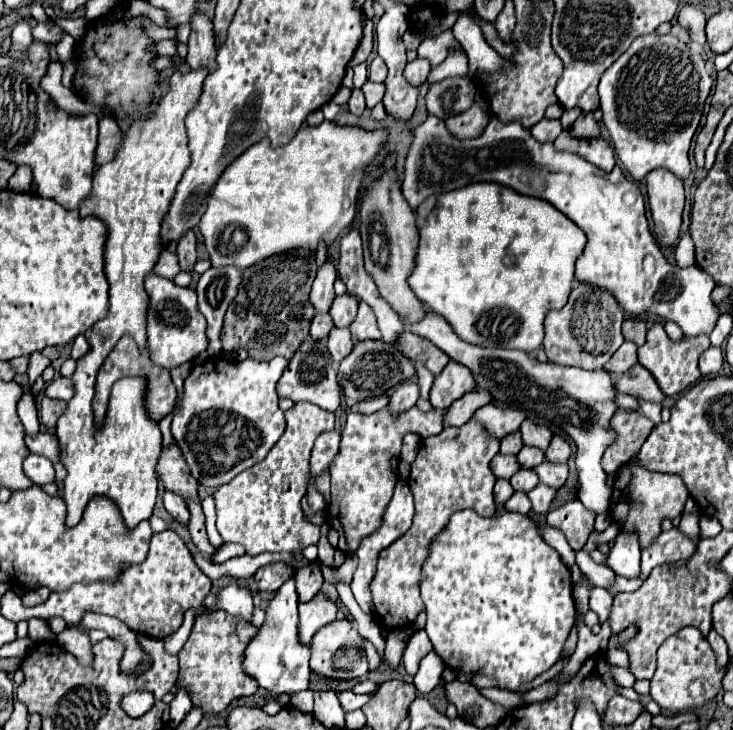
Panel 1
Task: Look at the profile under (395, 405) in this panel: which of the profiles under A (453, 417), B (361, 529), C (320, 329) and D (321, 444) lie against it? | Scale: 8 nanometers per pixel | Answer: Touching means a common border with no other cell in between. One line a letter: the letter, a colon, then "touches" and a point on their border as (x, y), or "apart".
A: apart
B: touches (400, 413)
C: apart
D: apart

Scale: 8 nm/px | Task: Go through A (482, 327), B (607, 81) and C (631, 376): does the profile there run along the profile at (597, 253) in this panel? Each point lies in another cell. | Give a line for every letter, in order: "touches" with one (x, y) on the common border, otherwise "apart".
A: touches (538, 198)
B: touches (626, 173)
C: apart

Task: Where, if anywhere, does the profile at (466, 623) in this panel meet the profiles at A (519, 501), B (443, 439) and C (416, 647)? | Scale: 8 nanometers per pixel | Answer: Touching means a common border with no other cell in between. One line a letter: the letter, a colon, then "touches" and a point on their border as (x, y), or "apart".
A: touches (516, 511)
B: touches (435, 536)
C: touches (429, 639)

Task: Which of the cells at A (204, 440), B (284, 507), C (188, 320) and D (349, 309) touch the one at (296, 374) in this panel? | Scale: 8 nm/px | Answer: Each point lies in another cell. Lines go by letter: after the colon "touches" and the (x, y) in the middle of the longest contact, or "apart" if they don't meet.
A: touches (280, 378)
B: touches (315, 404)
C: apart
D: apart

